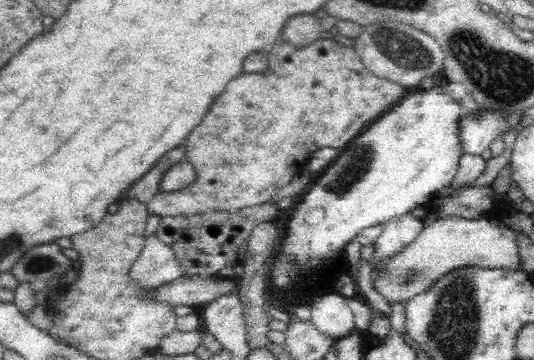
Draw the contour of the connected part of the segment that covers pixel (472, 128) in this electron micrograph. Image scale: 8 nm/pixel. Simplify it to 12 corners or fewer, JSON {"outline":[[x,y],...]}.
{"outline":[[483,110],[462,118],[464,152],[480,154],[499,138],[503,118]]}

